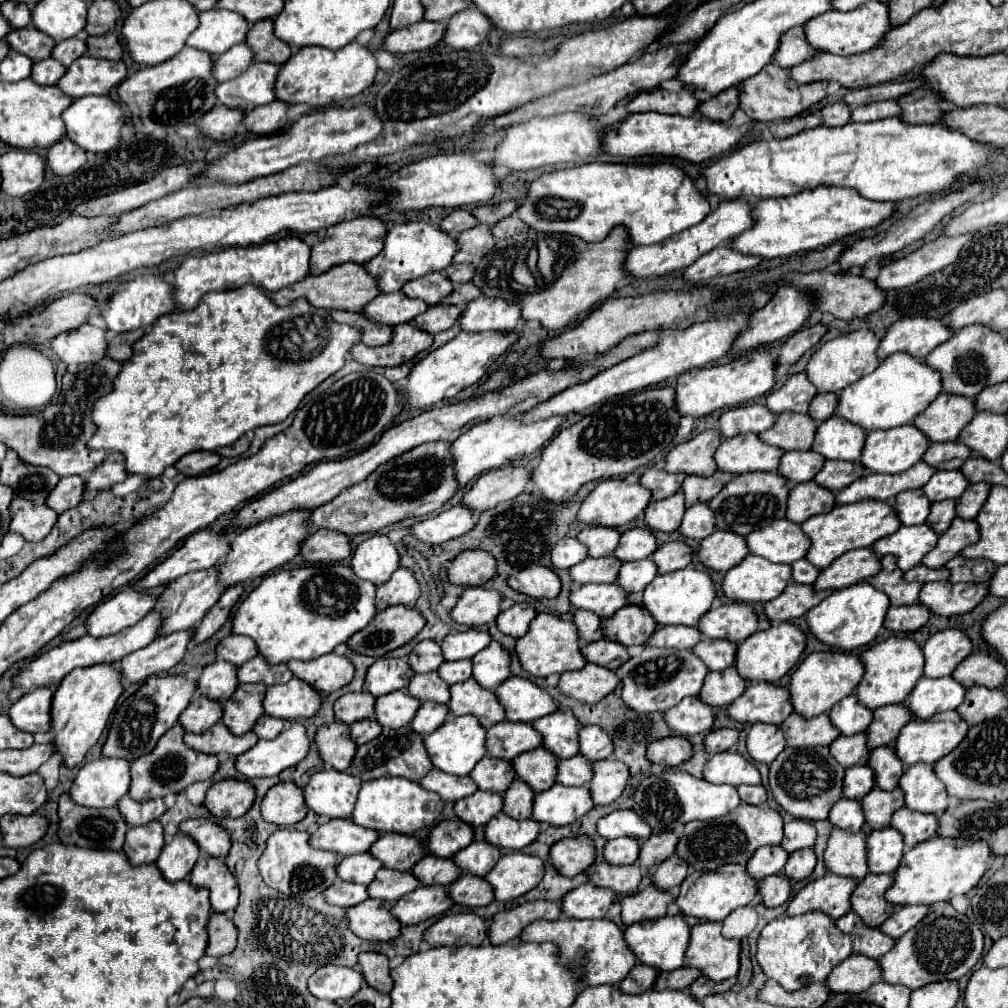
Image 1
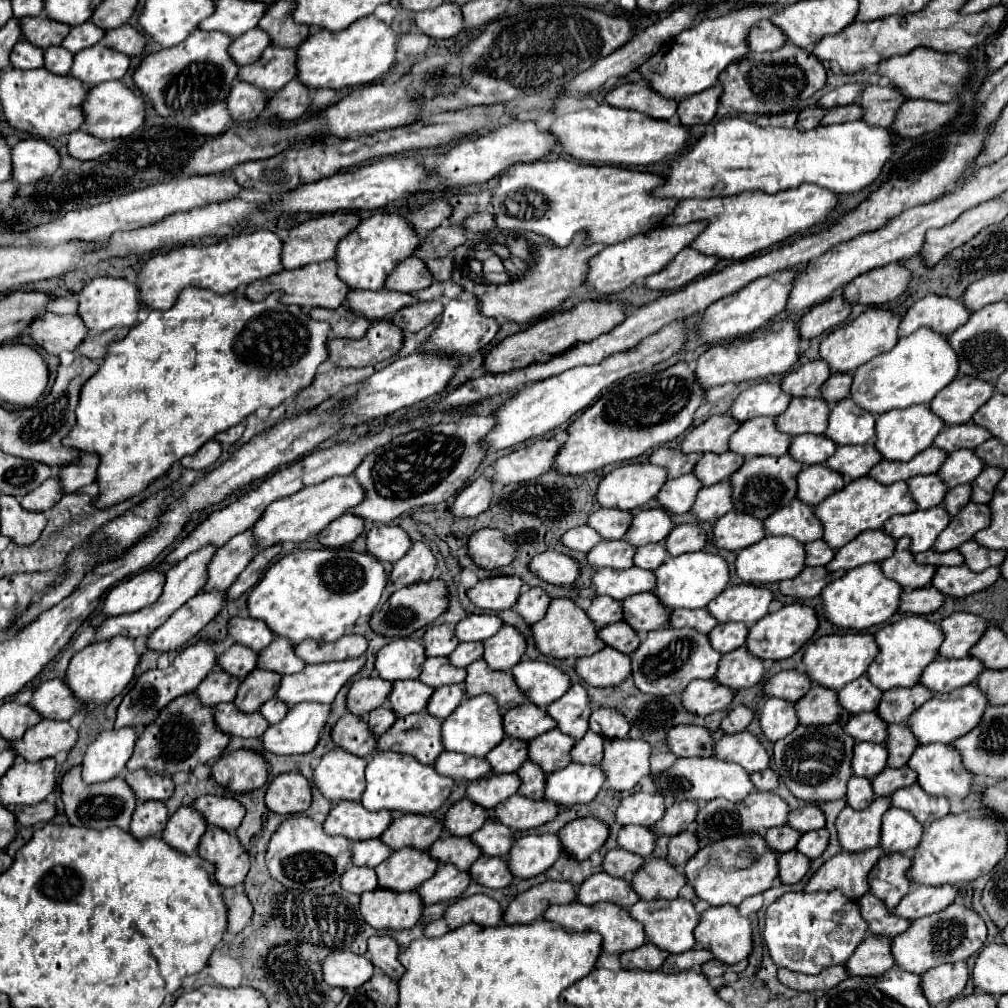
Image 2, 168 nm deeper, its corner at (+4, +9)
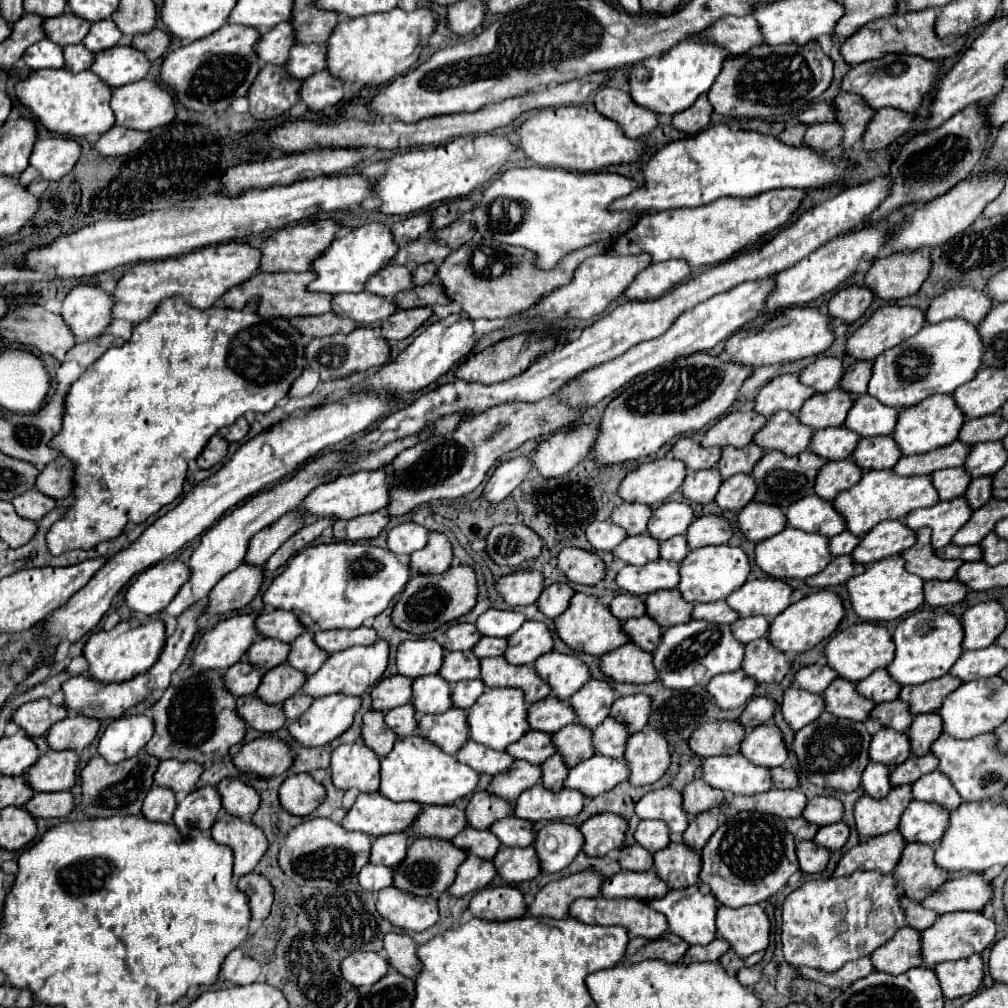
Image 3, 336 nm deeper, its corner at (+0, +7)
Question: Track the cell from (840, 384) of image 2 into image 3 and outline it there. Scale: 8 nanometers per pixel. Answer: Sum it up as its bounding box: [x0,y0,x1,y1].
[840,359,872,395]

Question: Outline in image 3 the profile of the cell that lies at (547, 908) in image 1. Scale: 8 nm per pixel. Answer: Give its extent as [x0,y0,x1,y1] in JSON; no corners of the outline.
[528,869,604,919]

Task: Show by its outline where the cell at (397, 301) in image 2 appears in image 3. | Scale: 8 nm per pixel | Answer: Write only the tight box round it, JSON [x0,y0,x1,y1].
[332,293,396,323]

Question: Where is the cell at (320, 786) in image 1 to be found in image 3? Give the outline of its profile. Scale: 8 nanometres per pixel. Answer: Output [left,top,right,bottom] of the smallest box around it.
[332,741,380,793]

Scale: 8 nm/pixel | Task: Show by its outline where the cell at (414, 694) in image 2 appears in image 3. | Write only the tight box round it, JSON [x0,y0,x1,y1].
[414,675,452,713]

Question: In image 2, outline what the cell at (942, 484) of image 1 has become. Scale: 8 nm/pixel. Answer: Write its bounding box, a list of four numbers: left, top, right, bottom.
[938,451,982,487]

